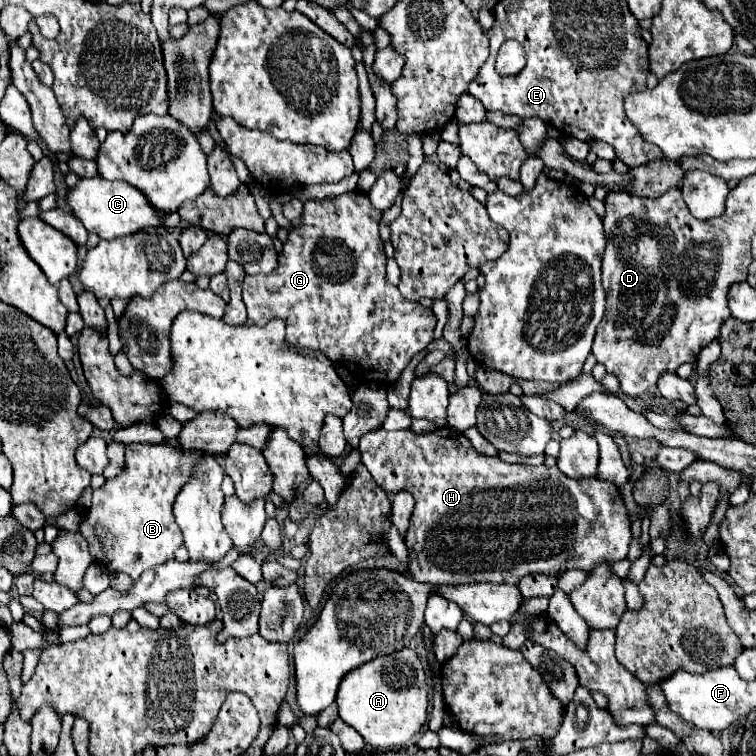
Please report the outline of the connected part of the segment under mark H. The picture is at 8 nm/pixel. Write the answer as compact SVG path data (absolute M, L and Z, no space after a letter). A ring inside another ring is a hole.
M378 428L362 436L360 454L364 466L382 490L408 490L414 494L416 506L404 542L412 552L408 572L420 582L518 584L526 574L544 572L550 576L560 576L570 568L592 570L600 562L614 564L628 554L632 534L630 520L618 488L604 480L572 480L556 466L534 468L506 464L500 458L482 456L472 448L470 440L464 438L462 432L452 428L438 428L422 436L408 434L408 430L384 432L384 428Z

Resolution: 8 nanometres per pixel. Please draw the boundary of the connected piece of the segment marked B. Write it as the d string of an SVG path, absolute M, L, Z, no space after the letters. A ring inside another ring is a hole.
M168 444L126 446L124 470L94 490L92 506L80 524L80 532L86 536L90 552L100 566L138 580L144 570L174 558L174 550L182 546L182 532L174 522L172 506L200 456L198 450L184 452Z

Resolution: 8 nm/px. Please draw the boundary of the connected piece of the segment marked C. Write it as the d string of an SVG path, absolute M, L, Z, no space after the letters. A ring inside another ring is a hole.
M82 178L76 186L70 188L66 196L66 204L72 208L74 216L84 224L88 232L98 234L100 238L122 238L128 234L136 234L148 226L164 226L176 228L180 226L180 216L176 212L168 212L164 222L158 218L158 212L148 204L146 196L124 182L110 182L104 178Z

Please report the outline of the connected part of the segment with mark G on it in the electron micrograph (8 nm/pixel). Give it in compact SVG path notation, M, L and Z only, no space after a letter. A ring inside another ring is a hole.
M362 192L306 202L302 226L290 230L284 250L278 256L276 270L268 276L246 276L242 284L242 298L248 308L248 318L256 326L264 326L272 318L286 320L286 342L290 346L318 350L332 362L334 356L340 356L340 364L356 382L390 386L400 378L406 364L432 342L436 316L430 308L404 300L398 288L386 280L384 242L380 242L378 234L380 218L382 212L376 210Z

